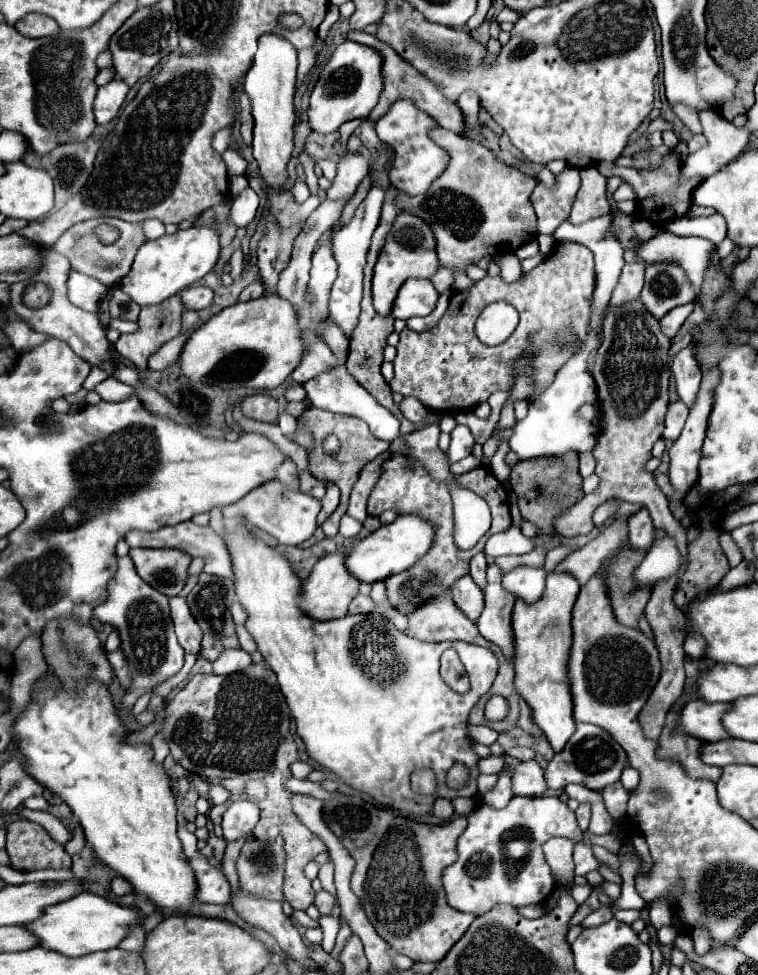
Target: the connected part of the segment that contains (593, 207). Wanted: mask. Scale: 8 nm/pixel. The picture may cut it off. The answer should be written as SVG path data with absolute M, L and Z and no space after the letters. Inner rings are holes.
M583 167L579 171L581 171L581 187L577 191L577 199L573 203L573 211L569 217L573 225L581 225L589 219L611 212L605 196L607 179L595 167Z

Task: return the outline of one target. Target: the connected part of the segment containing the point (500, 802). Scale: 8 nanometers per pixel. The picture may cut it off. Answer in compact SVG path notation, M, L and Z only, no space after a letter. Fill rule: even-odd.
M501 775L497 785L489 791L481 795L481 801L487 805L493 805L495 809L501 809L507 805L507 801L513 799L513 791L511 791L511 775Z

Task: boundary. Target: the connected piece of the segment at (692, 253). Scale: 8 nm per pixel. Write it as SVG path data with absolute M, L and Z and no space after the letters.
M659 231L655 237L651 237L649 241L643 241L639 247L637 247L637 251L635 251L635 255L639 257L639 259L643 259L643 261L647 261L647 263L653 263L653 261L677 261L683 269L685 269L685 273L689 275L689 279L691 279L691 283L693 283L693 287L697 289L697 295L699 295L699 289L701 289L701 281L703 281L703 273L705 273L705 269L707 269L707 265L709 265L709 257L711 257L711 251L715 249L715 245L711 243L711 241L705 241L705 239L701 239L701 237L679 237L679 235L675 235L675 233L671 233L671 231Z

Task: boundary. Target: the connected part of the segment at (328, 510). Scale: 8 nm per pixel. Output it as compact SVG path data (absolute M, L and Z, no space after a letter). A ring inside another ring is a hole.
M333 483L327 485L327 493L321 499L321 505L323 505L323 509L319 513L319 523L323 523L337 509L337 505L339 505L339 489Z

